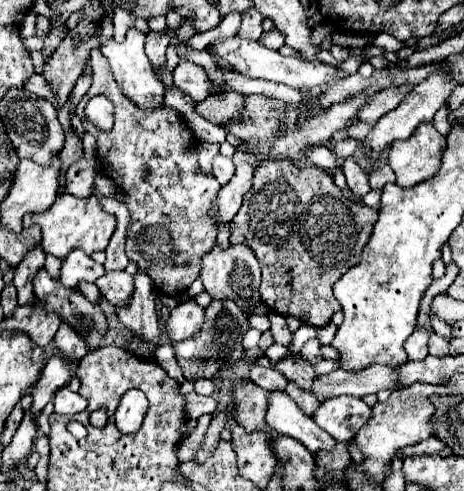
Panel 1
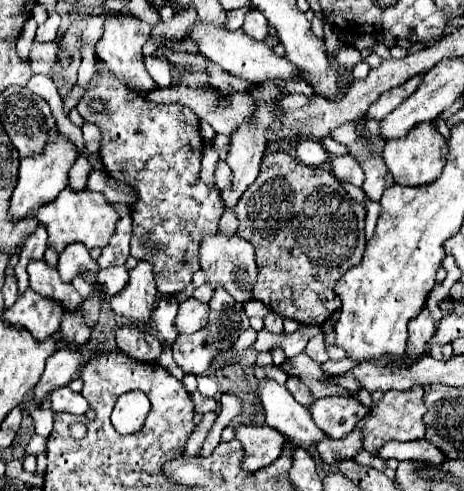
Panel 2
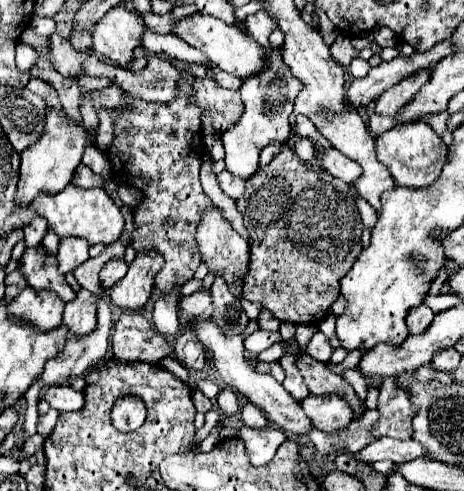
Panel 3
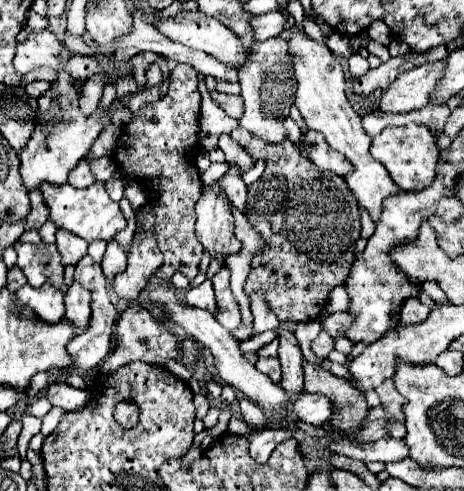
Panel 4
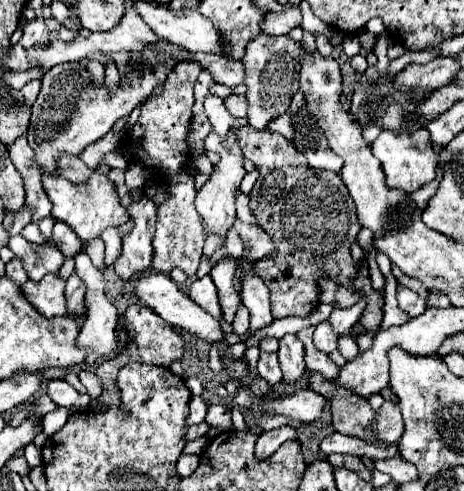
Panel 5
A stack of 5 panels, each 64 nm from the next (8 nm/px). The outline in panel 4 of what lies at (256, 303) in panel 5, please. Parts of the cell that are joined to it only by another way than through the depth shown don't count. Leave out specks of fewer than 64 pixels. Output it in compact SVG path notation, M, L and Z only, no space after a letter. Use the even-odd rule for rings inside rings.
M256 292L256 296L250 296L252 302L252 314L254 314L254 332L264 332L264 330L276 330L278 328L278 318L272 314L268 304L264 304L264 296Z

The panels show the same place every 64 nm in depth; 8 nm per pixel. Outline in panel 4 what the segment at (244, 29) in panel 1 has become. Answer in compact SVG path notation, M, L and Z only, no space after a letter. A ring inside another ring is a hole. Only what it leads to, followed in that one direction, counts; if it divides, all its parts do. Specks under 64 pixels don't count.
M266 12L260 16L252 16L250 18L252 30L254 30L254 40L264 42L272 36L278 36L284 28L284 16L280 12Z

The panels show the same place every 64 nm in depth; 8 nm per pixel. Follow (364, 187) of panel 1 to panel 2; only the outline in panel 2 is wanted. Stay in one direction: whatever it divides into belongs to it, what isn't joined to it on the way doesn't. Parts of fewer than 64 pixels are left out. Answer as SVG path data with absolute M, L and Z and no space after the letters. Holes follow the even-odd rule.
M334 156L330 166L332 166L332 172L338 180L348 180L350 184L362 188L364 172L354 156Z

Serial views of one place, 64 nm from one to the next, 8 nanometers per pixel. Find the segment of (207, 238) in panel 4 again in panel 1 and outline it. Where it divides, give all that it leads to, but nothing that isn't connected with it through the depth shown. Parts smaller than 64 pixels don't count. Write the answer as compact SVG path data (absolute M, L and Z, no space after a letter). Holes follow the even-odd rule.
M236 244L230 246L228 250L220 250L218 246L212 248L212 252L208 256L204 256L202 260L202 270L200 270L200 278L204 282L206 292L214 298L214 300L222 300L222 298L230 298L238 304L238 308L250 316L252 310L262 304L260 300L260 266L256 256L252 256L250 248L246 244Z

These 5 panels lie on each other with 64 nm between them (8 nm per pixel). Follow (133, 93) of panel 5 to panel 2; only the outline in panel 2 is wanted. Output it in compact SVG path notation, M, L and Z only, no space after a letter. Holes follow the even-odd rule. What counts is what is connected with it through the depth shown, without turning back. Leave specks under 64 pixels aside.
M60 132L52 134L48 146L40 156L30 156L20 160L20 172L18 172L18 182L10 198L10 208L8 216L10 220L22 220L30 210L36 210L48 202L52 202L66 186L68 186L68 168L72 168L72 160L76 160L78 148L66 140Z

